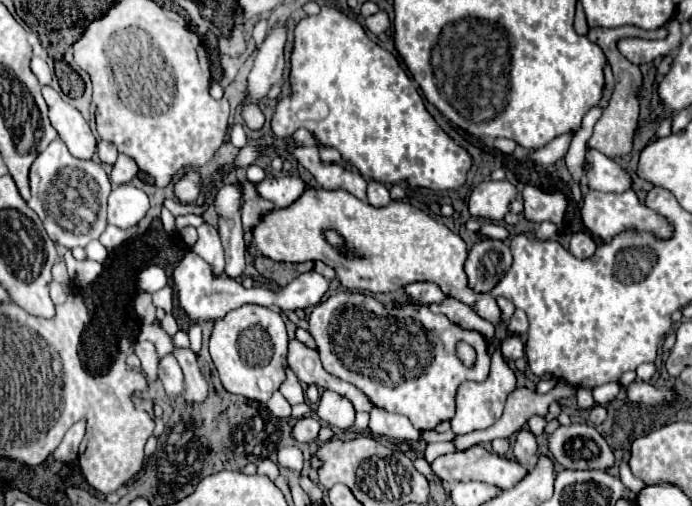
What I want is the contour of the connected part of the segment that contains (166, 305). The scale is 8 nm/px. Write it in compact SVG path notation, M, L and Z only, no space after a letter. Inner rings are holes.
M163 287L161 291L153 293L151 297L153 297L153 305L155 305L155 307L161 307L165 313L171 311L171 307L173 307L173 293L171 293L171 287Z

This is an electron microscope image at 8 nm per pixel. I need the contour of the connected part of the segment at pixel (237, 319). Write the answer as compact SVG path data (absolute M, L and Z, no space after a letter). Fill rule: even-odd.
M241 305L217 321L209 339L209 353L229 393L267 403L285 381L287 369L287 329L283 317L261 305ZM247 331L247 333L245 333Z

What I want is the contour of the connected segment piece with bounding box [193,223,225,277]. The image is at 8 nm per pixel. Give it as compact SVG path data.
M209 223L201 225L197 231L199 231L199 241L193 247L195 253L199 253L211 265L215 277L223 275L225 255L223 255L223 245L221 245L221 239L219 239L219 233Z

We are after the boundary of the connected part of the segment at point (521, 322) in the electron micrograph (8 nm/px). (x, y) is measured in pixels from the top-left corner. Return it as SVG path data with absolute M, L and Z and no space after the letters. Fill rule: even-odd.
M515 309L513 317L511 317L509 323L507 323L507 331L509 331L509 335L525 335L527 329L529 329L529 323L527 323L527 315L525 315L525 311Z

